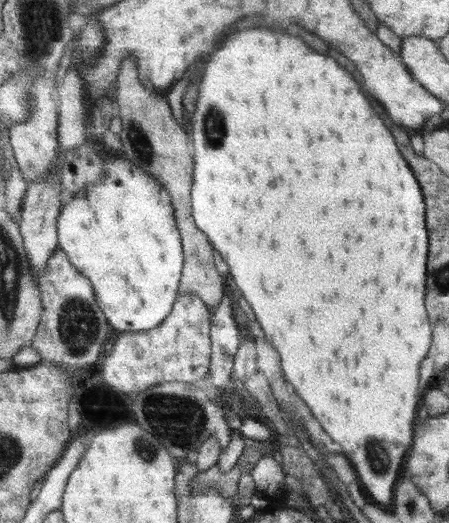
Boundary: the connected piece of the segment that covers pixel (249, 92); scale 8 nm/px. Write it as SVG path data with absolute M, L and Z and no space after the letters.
M256 27L230 31L226 39L222 39L222 47L216 47L214 55L208 57L210 59L204 63L198 83L196 111L191 118L191 138L195 147L194 191L191 196L195 222L228 266L240 296L251 307L264 337L280 355L279 365L286 383L294 387L324 433L341 446L341 454L350 462L365 495L375 503L387 506L391 502L394 485L402 477L401 466L412 441L410 437L418 403L418 363L424 359L430 343L430 325L422 303L428 237L424 229L422 190L410 166L398 153L390 131L360 91L359 83L348 71L334 63L332 57L312 51L298 37Z

